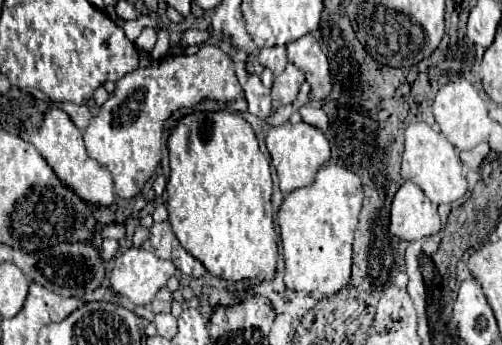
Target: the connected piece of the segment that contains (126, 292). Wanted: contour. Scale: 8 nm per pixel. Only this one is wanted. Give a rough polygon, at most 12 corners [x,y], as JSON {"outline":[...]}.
{"outline":[[153,250],[115,258],[111,286],[147,306],[173,274]]}

